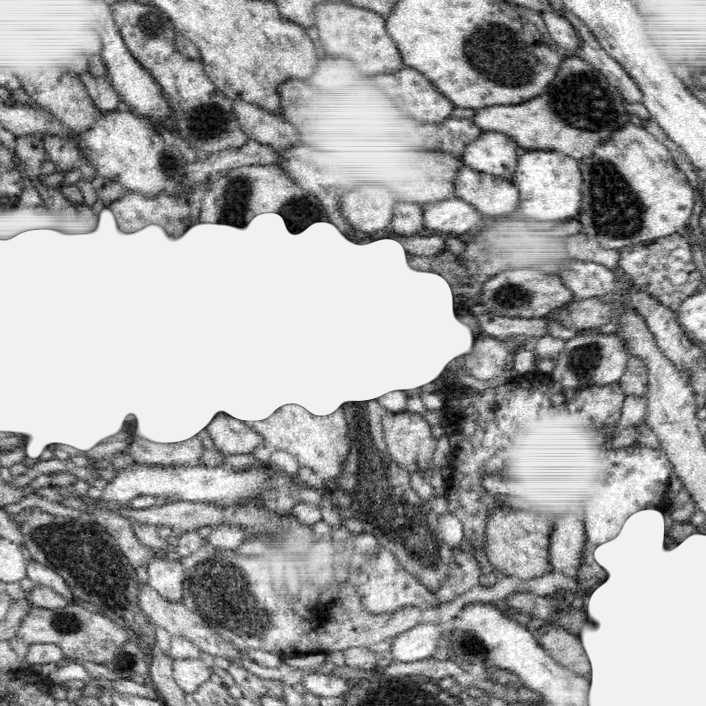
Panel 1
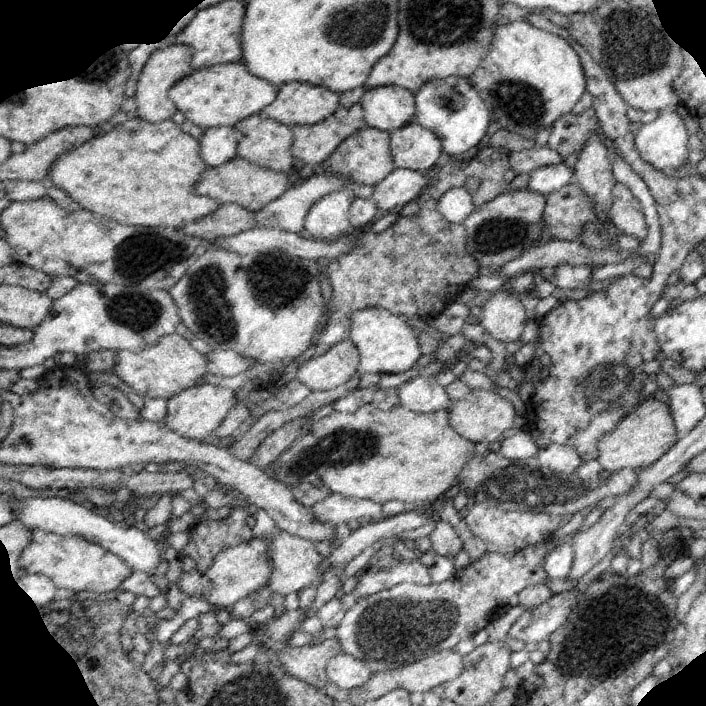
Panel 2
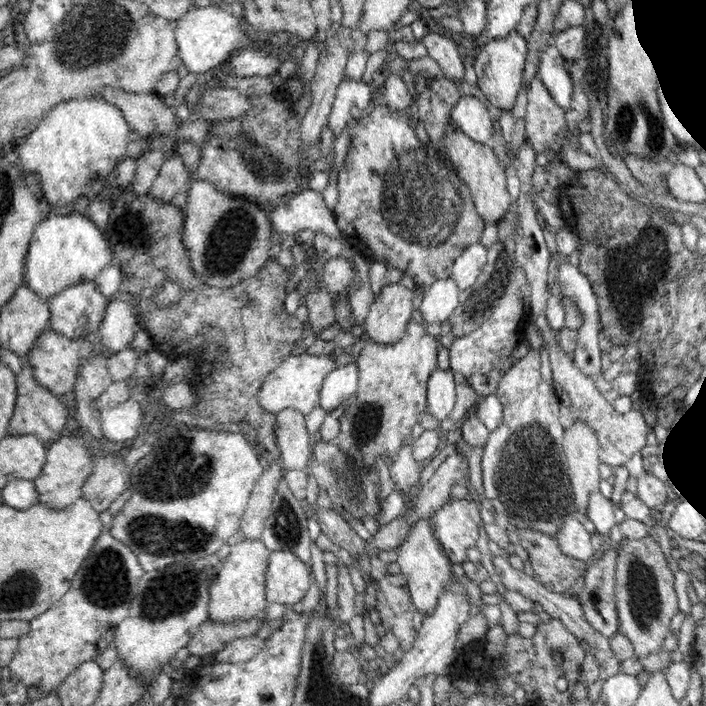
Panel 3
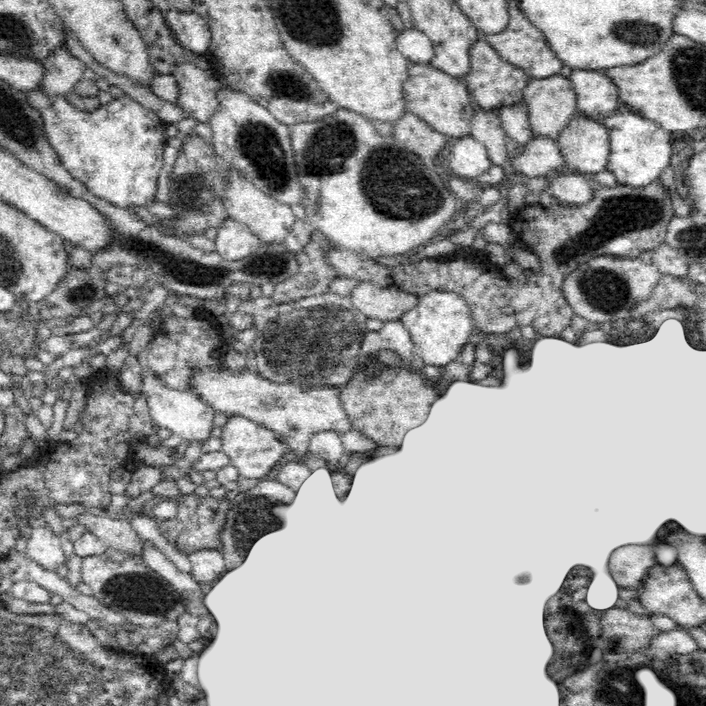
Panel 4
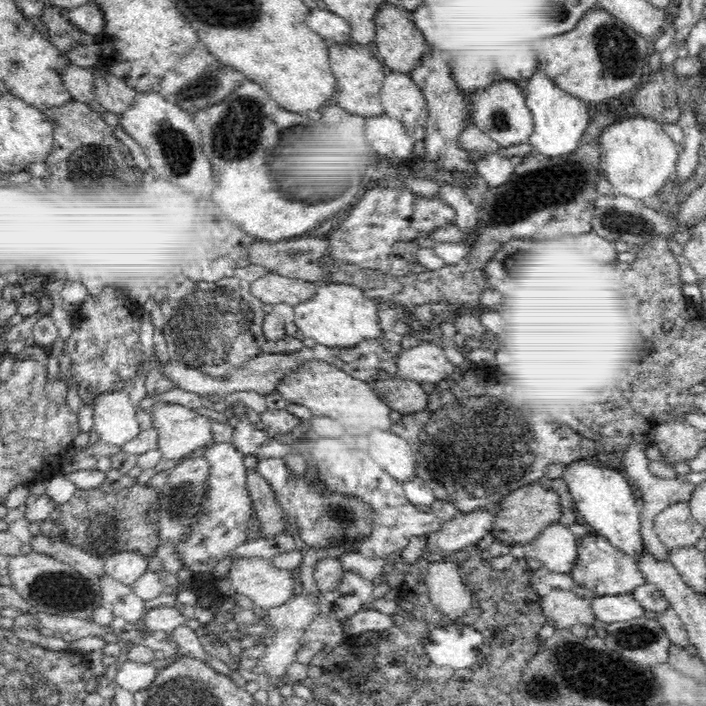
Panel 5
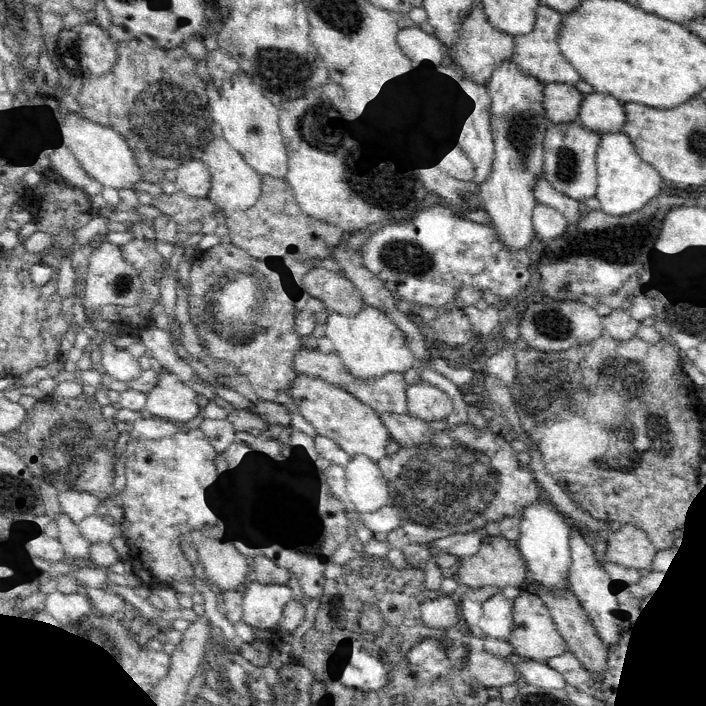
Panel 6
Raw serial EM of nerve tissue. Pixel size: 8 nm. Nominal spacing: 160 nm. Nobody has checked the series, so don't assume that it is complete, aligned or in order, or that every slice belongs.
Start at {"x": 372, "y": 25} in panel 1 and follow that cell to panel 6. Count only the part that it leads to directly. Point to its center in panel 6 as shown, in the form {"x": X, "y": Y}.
{"x": 511, "y": 5}

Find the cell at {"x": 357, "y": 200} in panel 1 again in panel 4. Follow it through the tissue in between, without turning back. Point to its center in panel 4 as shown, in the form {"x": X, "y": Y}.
{"x": 468, "y": 159}

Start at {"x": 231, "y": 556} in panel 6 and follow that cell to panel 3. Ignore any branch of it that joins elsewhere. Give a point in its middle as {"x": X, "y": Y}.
{"x": 581, "y": 450}

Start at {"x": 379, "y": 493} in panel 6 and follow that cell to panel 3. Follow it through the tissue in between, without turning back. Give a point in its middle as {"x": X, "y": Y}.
{"x": 440, "y": 300}

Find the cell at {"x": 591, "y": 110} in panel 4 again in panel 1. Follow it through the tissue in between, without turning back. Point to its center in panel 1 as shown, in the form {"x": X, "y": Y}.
{"x": 494, "y": 155}

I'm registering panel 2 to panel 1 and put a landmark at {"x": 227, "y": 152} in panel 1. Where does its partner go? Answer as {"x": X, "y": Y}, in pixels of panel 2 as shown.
{"x": 173, "y": 267}

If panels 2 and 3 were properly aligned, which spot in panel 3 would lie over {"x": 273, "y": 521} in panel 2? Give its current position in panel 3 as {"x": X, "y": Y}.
{"x": 403, "y": 549}

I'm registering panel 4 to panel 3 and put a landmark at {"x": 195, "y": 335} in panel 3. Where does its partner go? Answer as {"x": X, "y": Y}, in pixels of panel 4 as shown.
{"x": 517, "y": 242}

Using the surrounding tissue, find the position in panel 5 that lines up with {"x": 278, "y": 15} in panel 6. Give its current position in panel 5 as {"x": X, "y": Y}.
{"x": 174, "y": 41}

